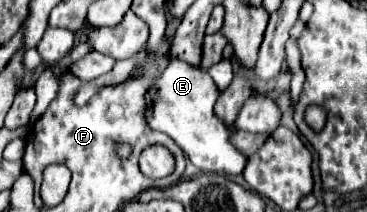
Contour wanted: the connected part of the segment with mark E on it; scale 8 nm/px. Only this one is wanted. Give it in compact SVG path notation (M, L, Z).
M170 60L166 70L152 80L152 88L152 104L144 112L150 130L168 134L190 158L190 162L204 172L230 176L242 174L246 158L228 142L230 130L222 124L222 120L214 116L214 102L220 92L216 90L208 72L180 60Z

